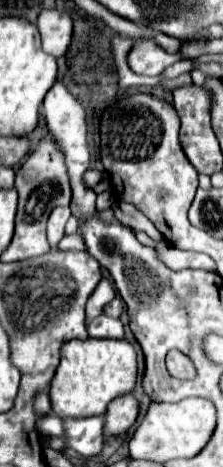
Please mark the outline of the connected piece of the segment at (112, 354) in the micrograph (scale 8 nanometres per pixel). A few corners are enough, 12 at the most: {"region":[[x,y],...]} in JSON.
{"region":[[71,340],[51,380],[53,412],[103,416],[129,394],[127,340]]}

